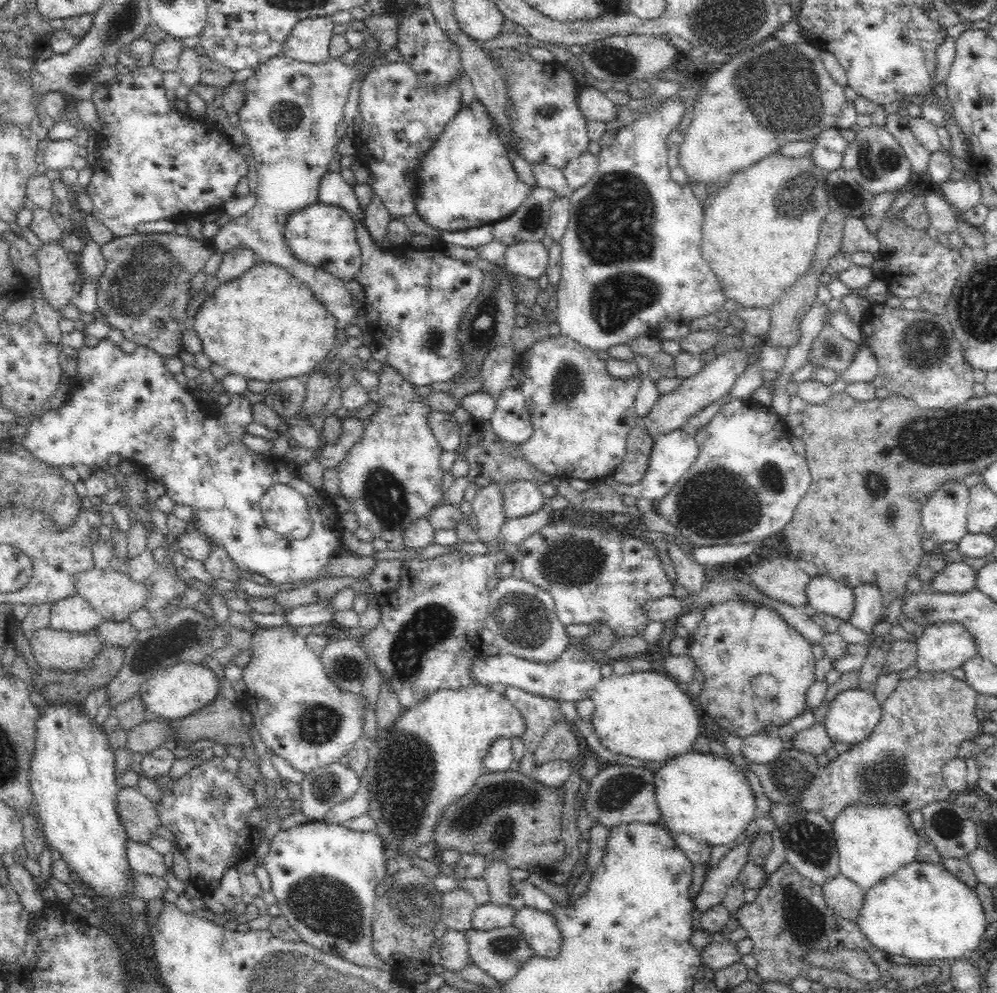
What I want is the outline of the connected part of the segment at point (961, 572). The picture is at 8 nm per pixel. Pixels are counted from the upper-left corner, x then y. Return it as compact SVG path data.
M964 562L947 564L928 582L930 588L938 592L968 592L974 589L976 571Z

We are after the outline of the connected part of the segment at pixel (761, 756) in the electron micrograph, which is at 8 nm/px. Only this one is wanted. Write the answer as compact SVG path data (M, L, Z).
M756 733L743 737L741 754L749 763L768 764L783 751L782 745L778 734Z

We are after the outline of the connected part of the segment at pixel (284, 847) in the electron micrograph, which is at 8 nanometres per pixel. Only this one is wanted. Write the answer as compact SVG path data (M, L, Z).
M308 821L299 826L280 829L271 837L271 845L264 865L269 874L271 894L281 916L296 929L300 939L318 950L334 954L357 966L376 968L383 972L396 972L396 968L384 963L372 950L375 889L386 875L384 849L378 833L358 832L343 825L324 821Z

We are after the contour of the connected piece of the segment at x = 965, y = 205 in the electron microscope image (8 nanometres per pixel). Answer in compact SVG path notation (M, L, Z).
M964 178L946 181L937 186L936 190L944 195L953 208L962 213L966 213L981 203L981 189L976 180Z

